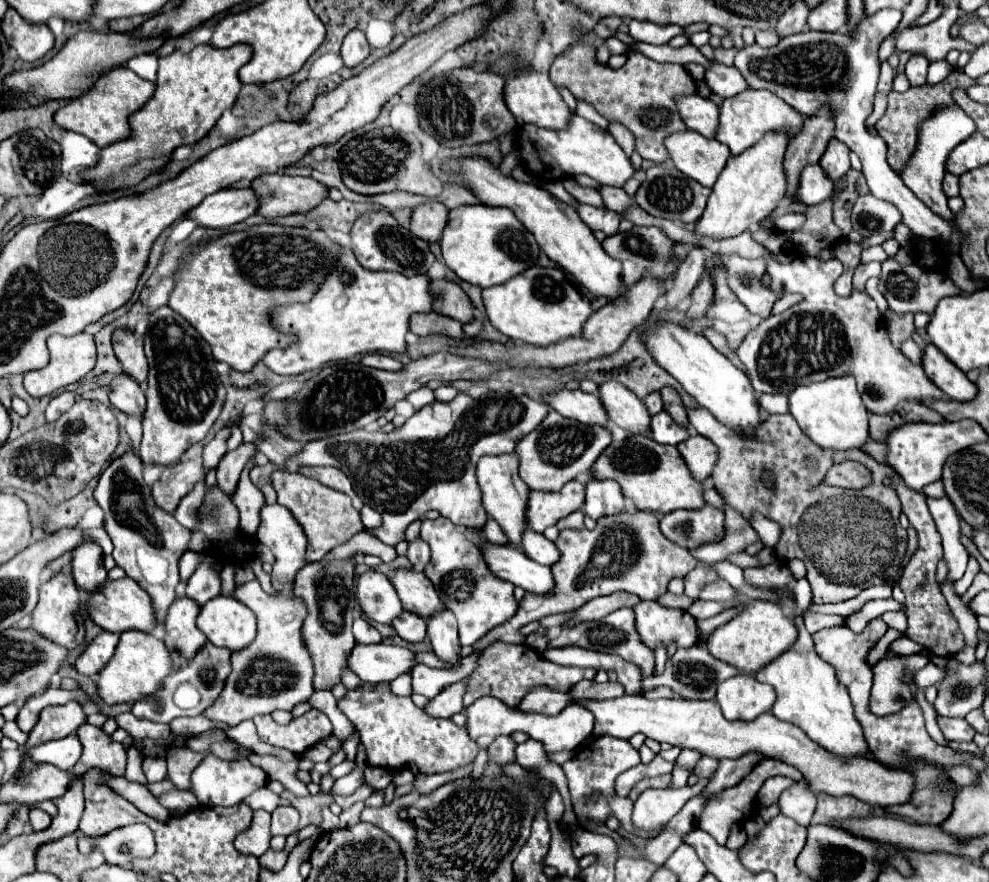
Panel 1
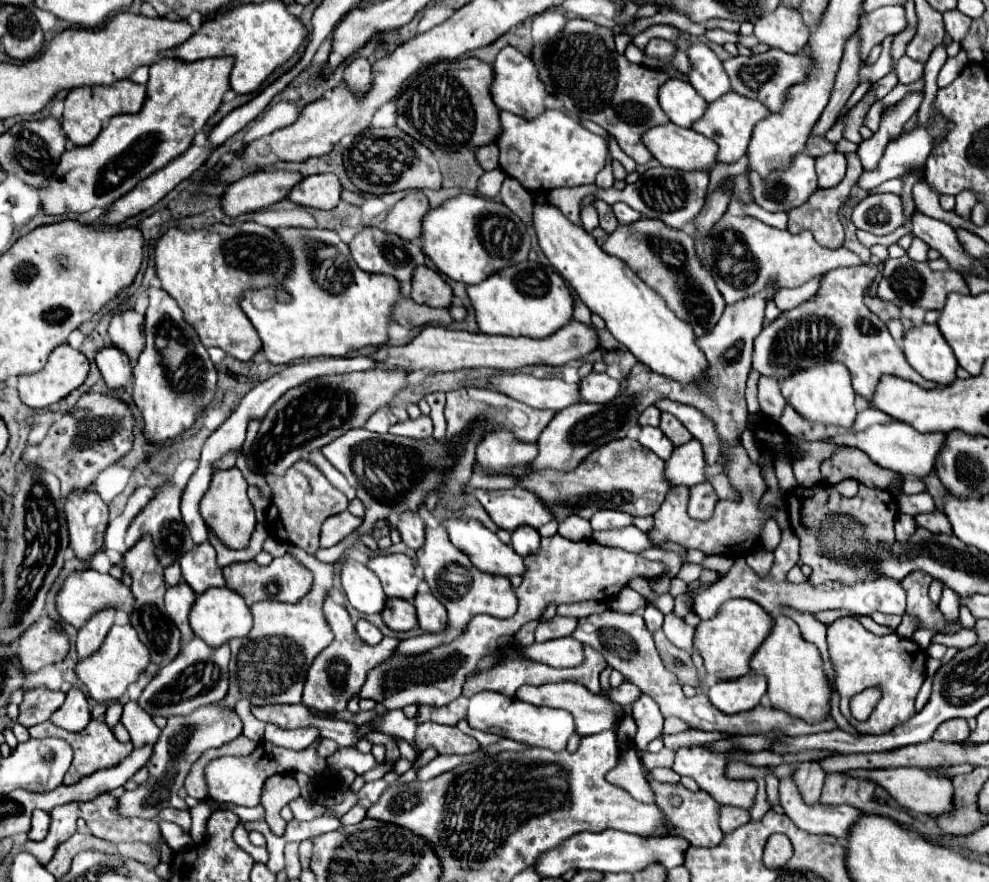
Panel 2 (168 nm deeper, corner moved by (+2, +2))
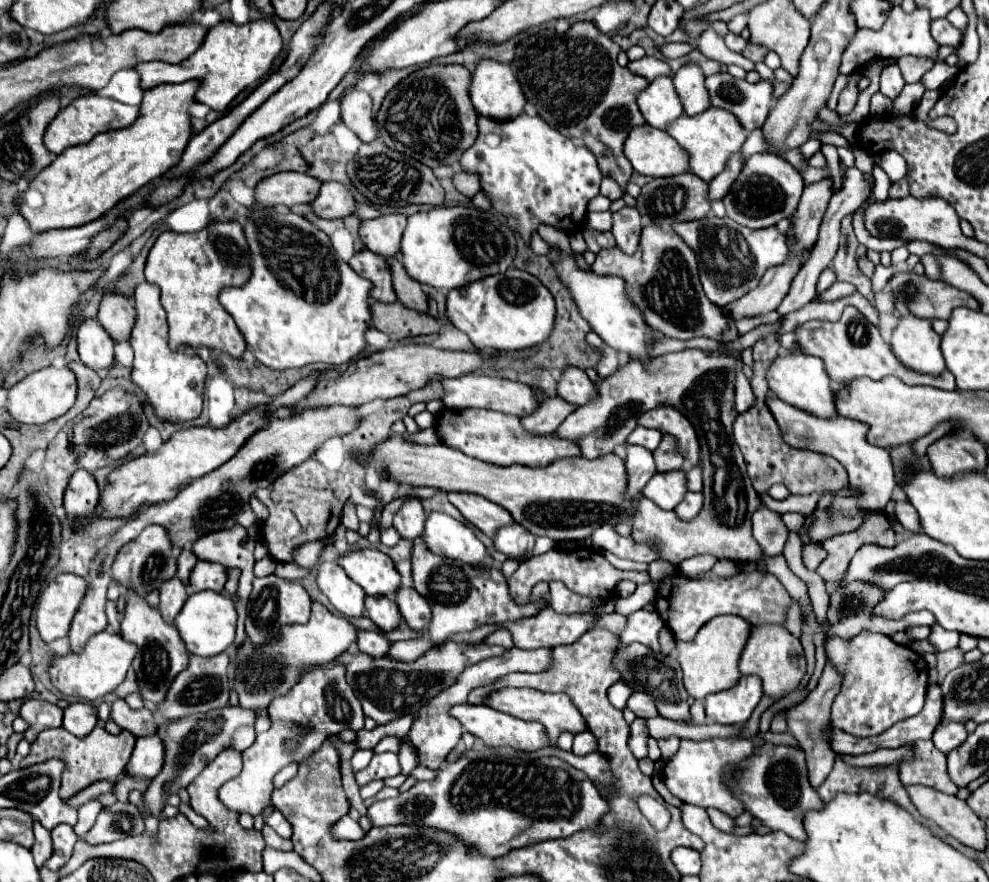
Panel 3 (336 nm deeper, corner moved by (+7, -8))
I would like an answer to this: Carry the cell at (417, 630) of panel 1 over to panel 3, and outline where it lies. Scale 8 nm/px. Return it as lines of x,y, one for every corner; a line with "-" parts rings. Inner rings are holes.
369,596
365,600
365,614
369,614
369,618
379,626
379,630
383,632
391,632
395,630
403,618
401,612
397,608
397,604
393,602
393,598
385,598
385,600
377,600
377,596

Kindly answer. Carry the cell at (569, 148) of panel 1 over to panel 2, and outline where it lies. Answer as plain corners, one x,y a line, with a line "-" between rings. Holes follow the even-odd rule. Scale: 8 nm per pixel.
546,110
540,118
526,120
522,116
500,112
500,134
494,142
500,150
500,168
506,176
516,178
526,190
554,190
592,184
606,164
608,146
604,138
588,132
560,110

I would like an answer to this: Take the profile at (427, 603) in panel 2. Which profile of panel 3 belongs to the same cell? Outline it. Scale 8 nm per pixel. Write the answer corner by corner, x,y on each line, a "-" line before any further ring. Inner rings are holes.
401,588
401,592
397,592
395,602
401,610
403,620
417,632
421,632
425,626
429,626
431,622
431,606
427,604
427,600
423,600
419,596
419,592
415,592
413,588

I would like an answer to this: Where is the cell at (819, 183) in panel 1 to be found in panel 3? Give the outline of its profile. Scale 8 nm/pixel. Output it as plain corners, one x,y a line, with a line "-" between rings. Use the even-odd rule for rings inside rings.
767,152
753,154
745,162
739,178
729,190
729,196
725,196
723,204
727,208
727,216
737,224
743,224
753,230
767,228
783,218
793,218
803,192
803,184
805,182
801,174
785,158

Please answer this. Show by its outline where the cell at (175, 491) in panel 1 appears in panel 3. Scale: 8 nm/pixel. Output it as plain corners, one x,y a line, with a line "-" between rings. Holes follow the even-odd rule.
153,524
153,526
147,526
139,536
137,540
125,544
117,556
115,556
115,562
111,566
111,572
113,572
113,580
117,580
121,586
129,586
133,584
133,588
137,588
137,592
141,596
147,596
151,590
159,588
163,582
171,580
177,576
177,556
179,556
179,548
173,546
171,542
171,536
169,536
169,530
165,526
159,526
159,524

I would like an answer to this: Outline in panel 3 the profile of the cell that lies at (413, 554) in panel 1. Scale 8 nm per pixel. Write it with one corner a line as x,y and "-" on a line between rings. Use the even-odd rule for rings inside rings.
417,498
413,500
407,500
399,512
395,514
393,518
393,528
399,532
399,536
403,540
409,540
413,542
415,538
419,538
425,530
425,512
423,512
423,506

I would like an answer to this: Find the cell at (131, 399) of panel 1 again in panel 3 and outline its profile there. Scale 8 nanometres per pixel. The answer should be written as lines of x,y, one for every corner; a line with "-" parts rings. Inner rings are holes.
87,320
77,330
77,344
81,362
93,370
111,370
115,366
113,340
103,332
101,324

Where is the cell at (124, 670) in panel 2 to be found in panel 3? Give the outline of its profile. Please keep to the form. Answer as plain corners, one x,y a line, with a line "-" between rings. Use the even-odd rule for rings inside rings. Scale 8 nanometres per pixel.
103,630
101,634
93,636
93,640
89,640
89,644
79,654
67,654
63,658
55,658
49,668
51,682
59,692
67,696
95,702
105,694
113,692
125,680
135,652
137,652
135,644
123,640
119,634

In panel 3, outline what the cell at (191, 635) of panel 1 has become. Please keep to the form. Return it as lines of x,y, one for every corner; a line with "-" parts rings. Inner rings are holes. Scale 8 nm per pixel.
173,578
173,580
167,580
161,588
161,604
159,604
159,612
163,616
163,620
173,626
175,624
175,618
177,614
181,612
185,600
189,598
189,592
187,592
187,586
179,580
179,578

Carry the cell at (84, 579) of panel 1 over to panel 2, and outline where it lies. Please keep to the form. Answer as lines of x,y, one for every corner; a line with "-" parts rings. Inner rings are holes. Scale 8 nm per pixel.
74,490
74,494
66,498
66,520
74,554
82,560
96,554
104,542
108,524
108,506
98,492

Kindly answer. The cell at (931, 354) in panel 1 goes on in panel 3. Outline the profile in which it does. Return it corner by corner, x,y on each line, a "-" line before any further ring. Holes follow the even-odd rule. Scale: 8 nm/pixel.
913,314
899,318
891,336
891,348
897,360
919,374
939,376
945,370
941,354
941,336
931,328
931,320
921,320

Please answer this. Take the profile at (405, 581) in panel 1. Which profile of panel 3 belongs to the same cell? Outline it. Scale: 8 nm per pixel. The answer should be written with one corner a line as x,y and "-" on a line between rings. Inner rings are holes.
353,550
337,560
347,576
357,582
367,596
395,596
401,576
393,560
379,550

